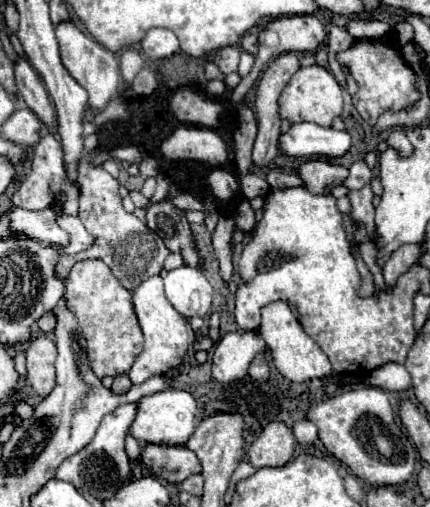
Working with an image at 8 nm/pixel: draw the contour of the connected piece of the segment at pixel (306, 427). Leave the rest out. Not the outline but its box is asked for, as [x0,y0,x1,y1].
[292,420,316,444]

